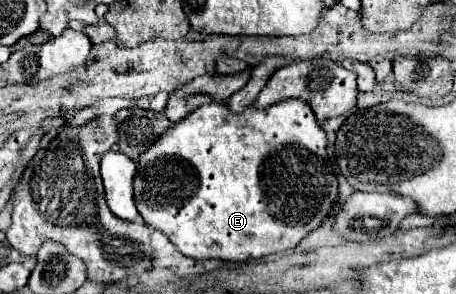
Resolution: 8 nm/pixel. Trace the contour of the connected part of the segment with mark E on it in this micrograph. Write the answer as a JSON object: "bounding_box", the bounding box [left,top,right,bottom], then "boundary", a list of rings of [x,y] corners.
{"bounding_box":[133,98,337,262],"boundary":[[[287,98],[281,104],[277,102],[267,108],[257,108],[257,106],[249,104],[249,106],[245,106],[243,112],[229,110],[229,104],[225,100],[221,100],[221,102],[213,100],[211,104],[199,106],[189,116],[185,116],[181,122],[173,124],[169,130],[165,130],[165,134],[161,134],[161,138],[157,138],[157,142],[153,142],[153,146],[149,146],[149,150],[145,150],[145,154],[141,154],[141,158],[137,162],[137,174],[133,178],[135,204],[137,204],[137,210],[139,210],[141,218],[145,220],[145,224],[163,232],[179,248],[179,252],[189,258],[195,258],[195,260],[219,258],[225,262],[231,262],[231,260],[245,262],[249,258],[263,258],[269,254],[277,254],[287,248],[293,248],[303,236],[307,236],[311,230],[315,230],[329,214],[331,204],[337,200],[337,178],[329,170],[325,146],[327,146],[325,132],[317,124],[311,106],[307,102],[303,102],[301,98]]]}

